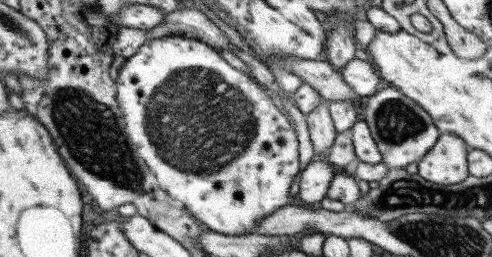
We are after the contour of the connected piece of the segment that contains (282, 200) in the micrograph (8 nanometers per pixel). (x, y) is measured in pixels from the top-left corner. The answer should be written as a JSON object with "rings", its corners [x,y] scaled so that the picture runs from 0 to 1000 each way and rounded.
{"rings":[[[368,140],[297,163],[244,268],[238,381],[278,615],[295,623],[325,724],[374,790],[419,891],[476,918],[512,911],[533,852],[606,790],[587,747],[614,654],[596,475],[557,405],[545,350],[467,257],[431,175]]]}

